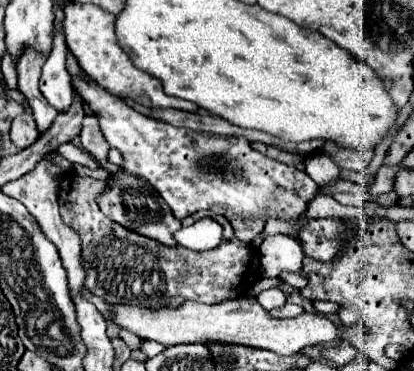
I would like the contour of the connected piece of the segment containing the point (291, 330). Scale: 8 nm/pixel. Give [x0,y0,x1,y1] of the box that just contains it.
[112,295,368,355]

